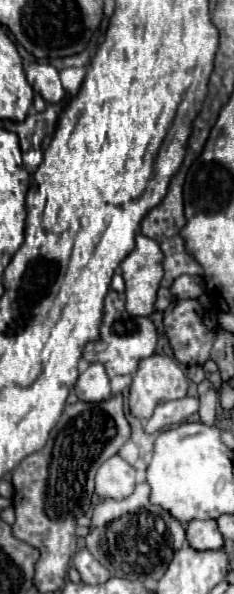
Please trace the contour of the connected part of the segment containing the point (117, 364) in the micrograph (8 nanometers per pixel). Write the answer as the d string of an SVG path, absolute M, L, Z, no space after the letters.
M114 289L108 291L104 301L104 321L100 329L100 337L106 343L106 351L98 353L98 361L106 367L108 377L116 375L134 375L138 361L142 357L150 357L158 343L158 329L152 319L148 317L132 317L126 311L126 297L124 293L116 293Z

